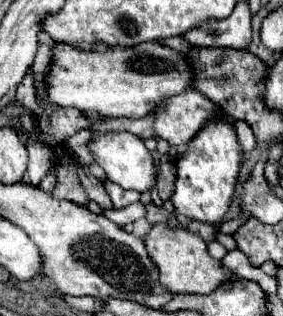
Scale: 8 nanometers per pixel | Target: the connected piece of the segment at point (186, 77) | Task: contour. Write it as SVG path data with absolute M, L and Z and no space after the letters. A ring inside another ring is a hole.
M155 41L135 47L107 47L93 43L91 51L69 43L55 43L53 57L43 73L45 99L51 105L75 107L85 115L99 117L145 117L167 97L191 87L191 71L185 55Z

